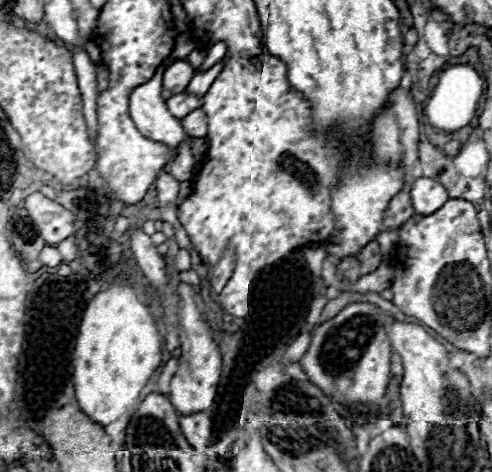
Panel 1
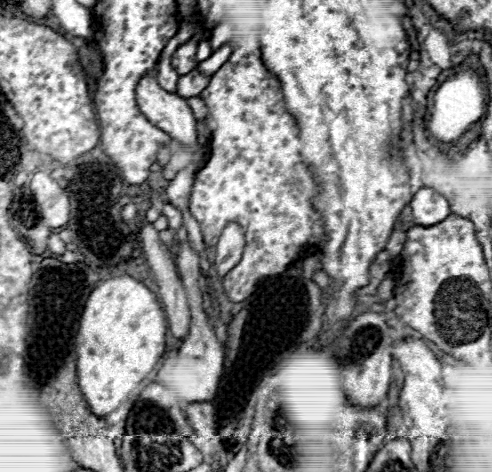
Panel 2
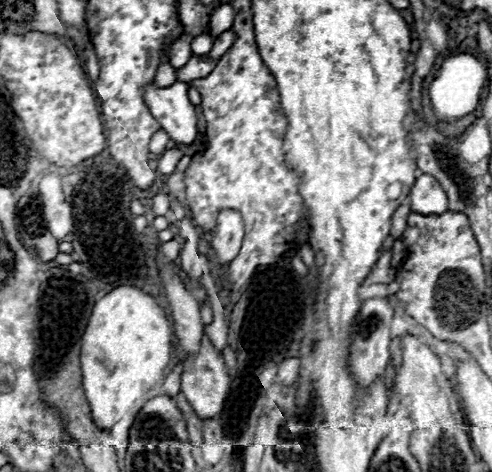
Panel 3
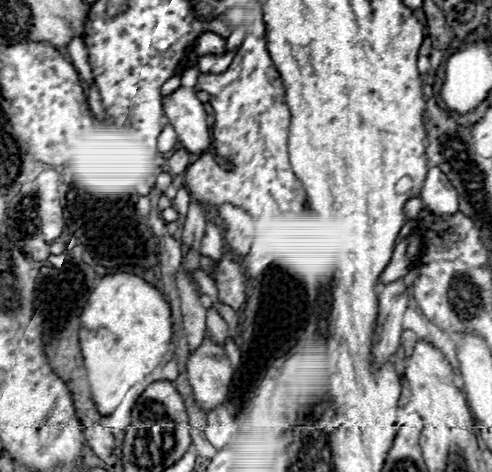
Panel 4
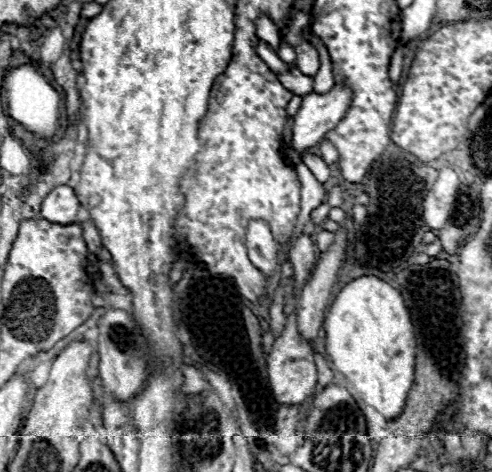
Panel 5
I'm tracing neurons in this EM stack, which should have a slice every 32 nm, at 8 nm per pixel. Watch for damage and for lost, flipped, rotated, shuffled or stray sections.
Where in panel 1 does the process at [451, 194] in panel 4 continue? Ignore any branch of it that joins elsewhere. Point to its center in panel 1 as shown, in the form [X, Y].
[427, 196]

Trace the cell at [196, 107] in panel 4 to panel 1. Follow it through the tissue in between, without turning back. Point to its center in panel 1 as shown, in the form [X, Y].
[149, 110]

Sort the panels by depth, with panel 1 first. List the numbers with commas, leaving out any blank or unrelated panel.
1, 2, 5, 3, 4

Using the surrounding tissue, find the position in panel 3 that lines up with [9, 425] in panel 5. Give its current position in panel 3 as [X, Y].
[478, 416]

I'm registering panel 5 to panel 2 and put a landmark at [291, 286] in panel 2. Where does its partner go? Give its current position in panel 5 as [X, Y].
[200, 286]

